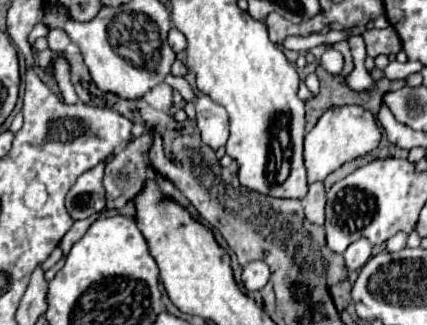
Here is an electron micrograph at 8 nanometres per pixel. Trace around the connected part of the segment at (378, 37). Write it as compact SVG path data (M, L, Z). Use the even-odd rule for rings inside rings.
M387 26L385 30L379 30L379 28L365 30L363 38L365 38L367 54L373 58L379 54L385 54L385 56L397 54L401 50L401 40L397 38L397 32L391 26Z

